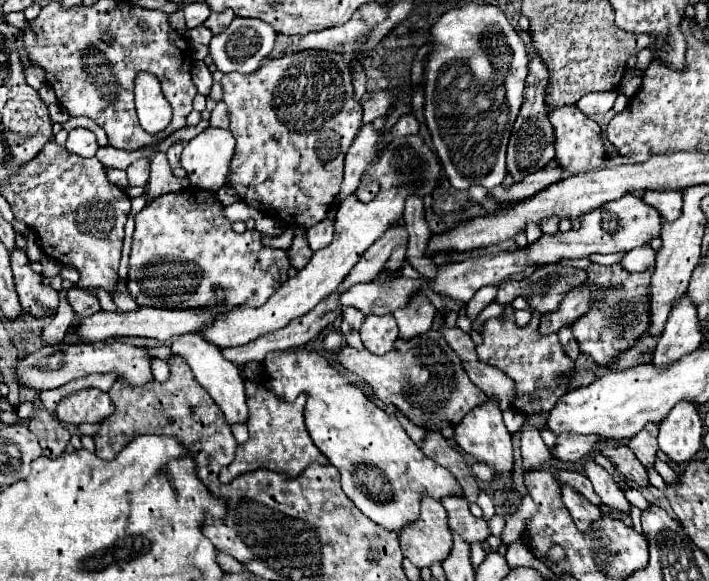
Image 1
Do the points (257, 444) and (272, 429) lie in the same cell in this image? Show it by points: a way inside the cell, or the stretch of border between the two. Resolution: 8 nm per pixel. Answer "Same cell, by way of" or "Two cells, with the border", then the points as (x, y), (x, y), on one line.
Same cell, by way of (268, 441)

